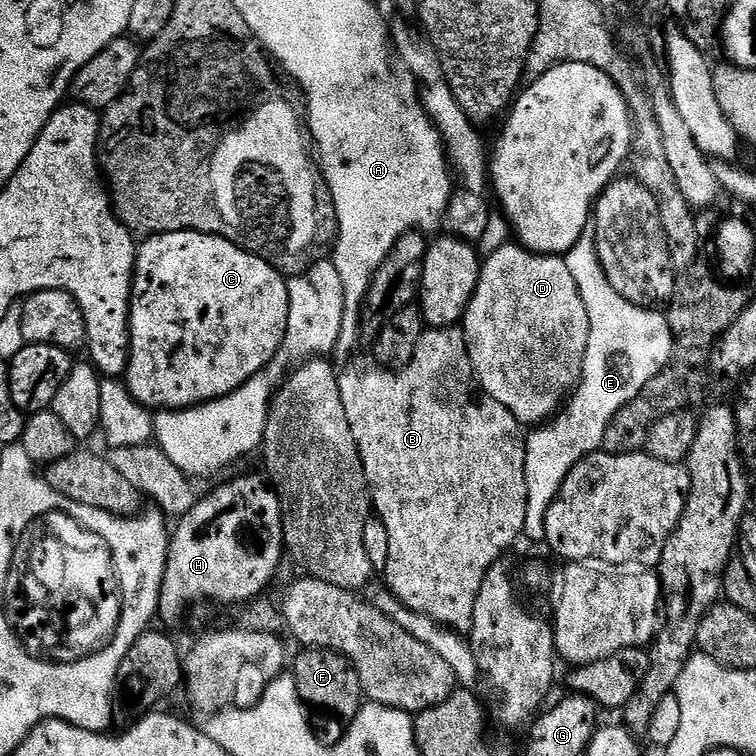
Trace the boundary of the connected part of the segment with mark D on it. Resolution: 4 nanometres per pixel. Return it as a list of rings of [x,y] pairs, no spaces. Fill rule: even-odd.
[[[519,243],[504,244],[497,252],[492,252],[480,265],[480,277],[476,283],[476,289],[472,295],[472,301],[468,303],[468,309],[464,311],[462,327],[464,327],[463,347],[471,364],[471,371],[475,379],[485,388],[487,395],[501,403],[509,411],[509,414],[521,425],[532,424],[540,426],[549,418],[555,417],[561,411],[562,405],[580,387],[580,376],[584,372],[584,355],[590,338],[590,318],[586,314],[586,306],[578,286],[574,282],[574,274],[570,274],[567,259],[560,256],[540,256],[536,252],[529,252],[527,248]]]

